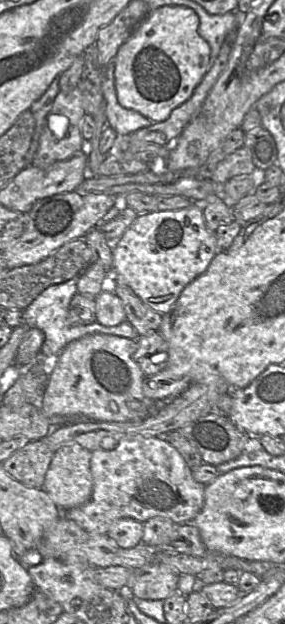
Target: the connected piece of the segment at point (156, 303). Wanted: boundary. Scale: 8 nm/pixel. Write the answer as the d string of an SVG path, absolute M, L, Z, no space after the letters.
M200 203L175 211L139 215L119 239L107 240L107 245L114 248L110 274L115 275L116 281L129 286L144 304L161 315L171 310L185 287L207 270L218 253L215 233L206 228Z

